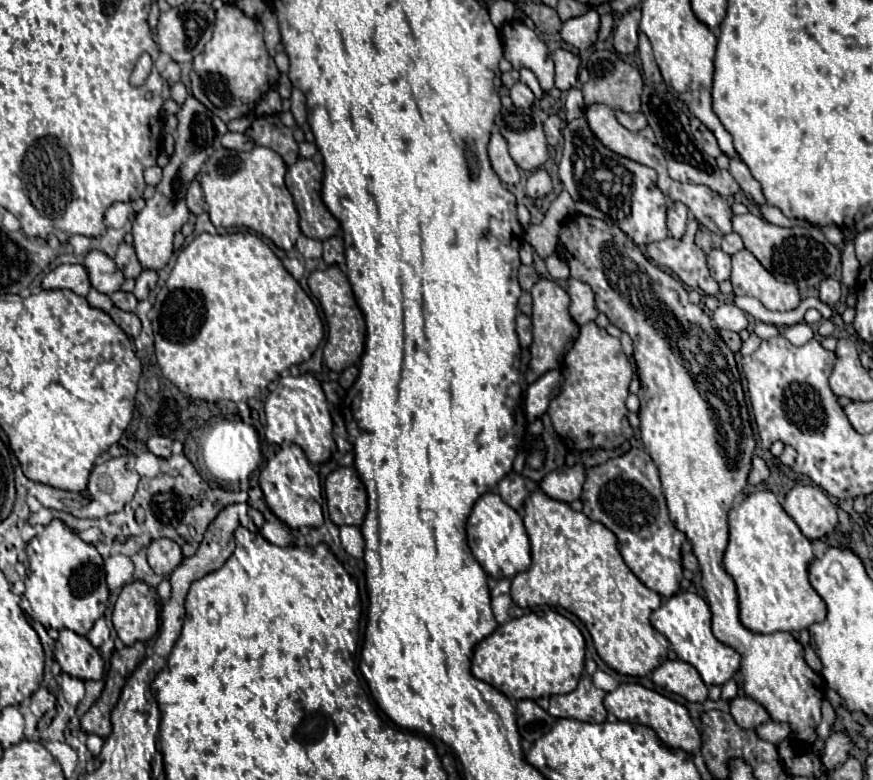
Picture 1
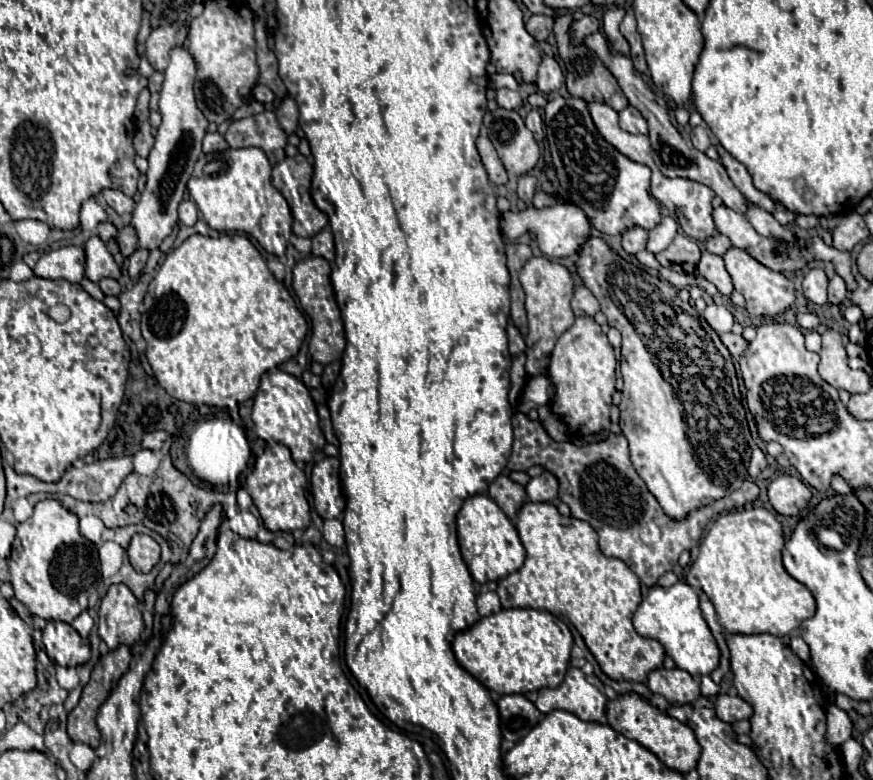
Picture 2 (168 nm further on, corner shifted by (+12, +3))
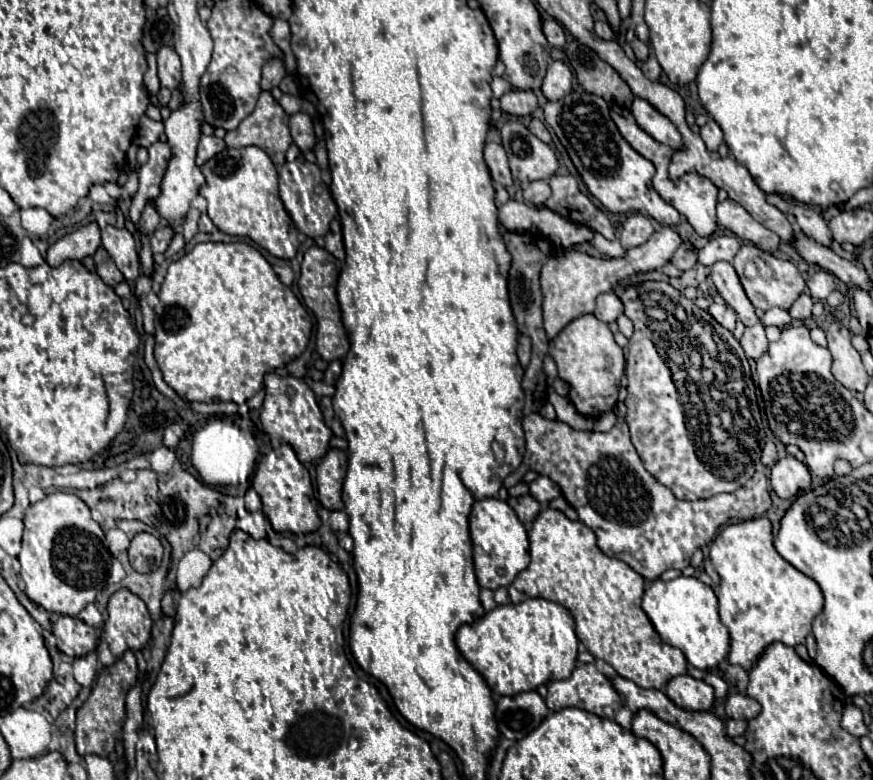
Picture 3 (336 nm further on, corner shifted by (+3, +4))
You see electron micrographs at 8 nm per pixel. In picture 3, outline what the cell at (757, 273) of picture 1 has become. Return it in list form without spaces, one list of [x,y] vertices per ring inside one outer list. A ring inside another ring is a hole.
[[[747,243],[739,249],[739,253],[733,259],[733,267],[741,279],[741,285],[747,293],[749,301],[761,311],[767,311],[771,307],[789,309],[793,305],[793,301],[805,291],[805,279],[801,277],[801,273],[797,271],[797,267],[791,261],[773,257],[771,253],[765,253],[751,243]]]

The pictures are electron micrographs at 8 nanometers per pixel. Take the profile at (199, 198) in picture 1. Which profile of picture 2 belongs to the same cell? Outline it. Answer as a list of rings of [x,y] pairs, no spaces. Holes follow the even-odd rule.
[[[184,200],[180,204],[180,222],[184,222],[186,226],[194,226],[198,220],[198,208],[192,200]]]

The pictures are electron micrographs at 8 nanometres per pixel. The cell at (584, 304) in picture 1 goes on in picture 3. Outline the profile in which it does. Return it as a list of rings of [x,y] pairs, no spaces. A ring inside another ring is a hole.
[[[601,293],[597,297],[597,307],[593,311],[597,319],[609,323],[609,321],[615,321],[621,313],[623,313],[623,305],[615,293]]]

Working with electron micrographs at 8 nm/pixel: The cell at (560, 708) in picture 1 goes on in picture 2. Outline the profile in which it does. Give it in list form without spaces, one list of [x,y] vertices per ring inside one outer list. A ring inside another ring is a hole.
[[[568,668],[564,682],[558,688],[540,688],[534,704],[544,714],[566,710],[580,720],[598,722],[606,714],[608,698],[604,696],[604,684],[600,680],[586,676],[580,668]]]

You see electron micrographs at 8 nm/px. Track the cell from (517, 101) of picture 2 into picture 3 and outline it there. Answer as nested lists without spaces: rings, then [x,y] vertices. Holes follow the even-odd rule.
[[[513,89],[501,97],[501,109],[517,117],[527,117],[537,109],[537,97],[533,91]]]

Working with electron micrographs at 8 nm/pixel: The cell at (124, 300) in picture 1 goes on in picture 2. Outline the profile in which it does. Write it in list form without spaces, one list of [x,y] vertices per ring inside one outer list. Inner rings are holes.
[[[102,278],[98,284],[106,296],[118,296],[120,294],[120,284],[114,278]]]

